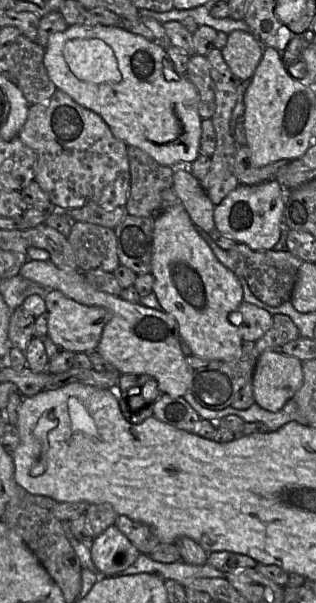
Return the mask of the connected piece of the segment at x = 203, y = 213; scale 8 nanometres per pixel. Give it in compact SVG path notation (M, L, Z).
M178 169L174 172L173 190L192 222L209 234L215 228L215 205L202 188L200 181L191 172Z

